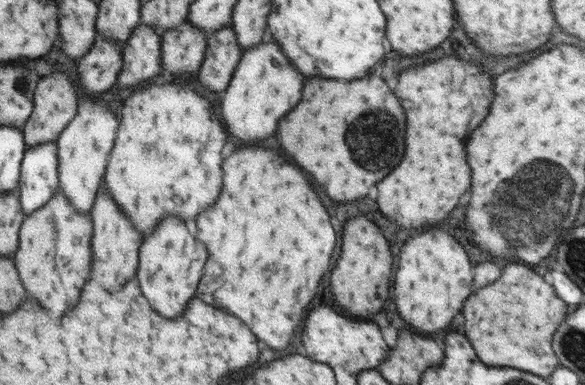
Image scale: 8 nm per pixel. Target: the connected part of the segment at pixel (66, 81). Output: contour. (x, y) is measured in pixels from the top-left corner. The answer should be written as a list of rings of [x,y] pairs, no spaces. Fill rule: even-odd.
[[[55,71],[54,74],[41,78],[35,102],[35,114],[24,127],[28,149],[42,143],[56,142],[59,139],[60,132],[66,130],[66,124],[77,115],[78,90],[74,88],[66,72]]]

